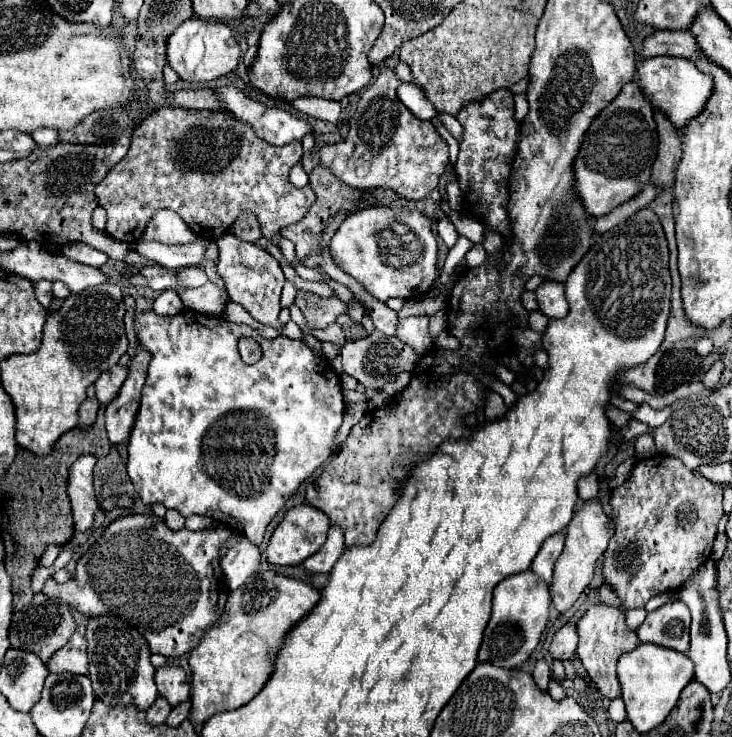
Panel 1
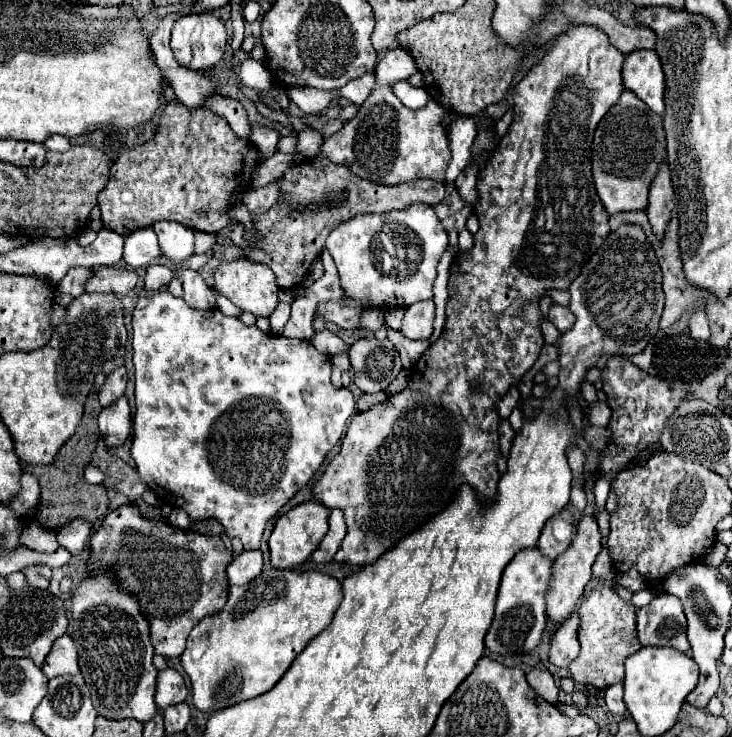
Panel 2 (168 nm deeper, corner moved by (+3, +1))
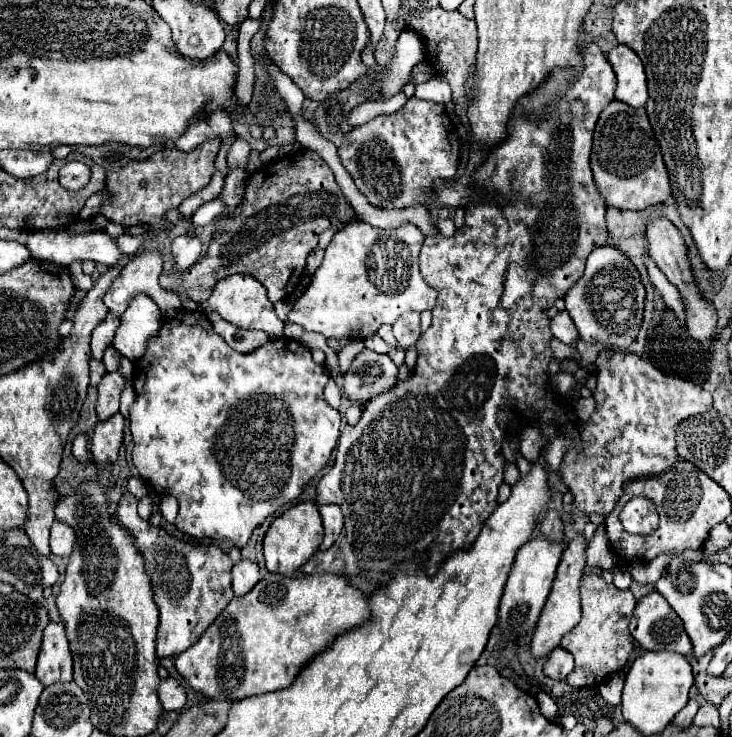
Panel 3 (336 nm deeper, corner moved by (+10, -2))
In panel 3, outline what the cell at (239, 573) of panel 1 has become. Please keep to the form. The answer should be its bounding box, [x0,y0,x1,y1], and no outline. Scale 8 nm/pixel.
[232,559,260,597]

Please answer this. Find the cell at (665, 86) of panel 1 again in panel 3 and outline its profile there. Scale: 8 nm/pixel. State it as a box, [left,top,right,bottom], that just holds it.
[606,45,648,107]

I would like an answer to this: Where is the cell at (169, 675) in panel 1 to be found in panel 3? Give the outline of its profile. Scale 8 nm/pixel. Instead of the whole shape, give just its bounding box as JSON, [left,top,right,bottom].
[158,679,186,711]

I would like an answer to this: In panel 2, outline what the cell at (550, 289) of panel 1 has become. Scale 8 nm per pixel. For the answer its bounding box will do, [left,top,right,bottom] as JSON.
[547,304,575,332]

